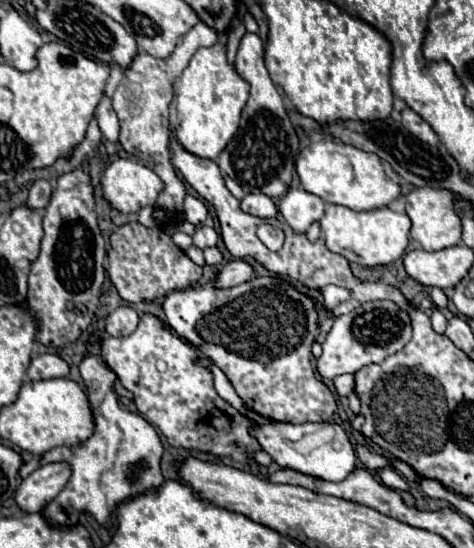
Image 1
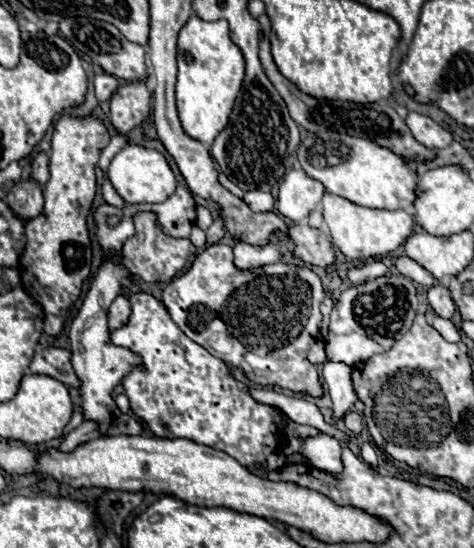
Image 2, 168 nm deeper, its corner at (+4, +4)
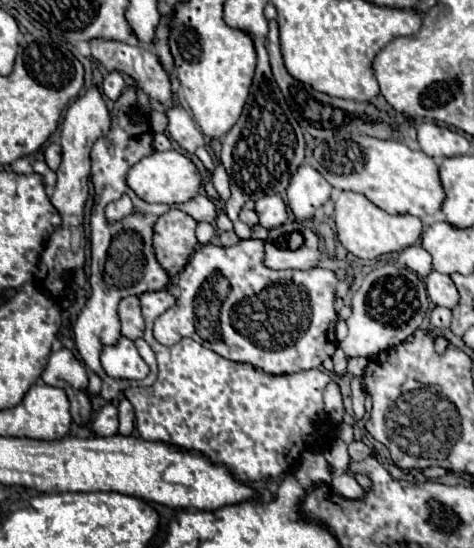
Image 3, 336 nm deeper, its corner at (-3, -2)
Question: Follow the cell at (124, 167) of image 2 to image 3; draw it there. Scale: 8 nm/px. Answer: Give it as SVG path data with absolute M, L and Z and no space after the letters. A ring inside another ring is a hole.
M168 150L168 152L154 152L142 158L142 162L136 162L128 174L128 186L146 202L180 204L198 194L198 190L202 188L202 176L198 174L196 164L188 156L176 150Z

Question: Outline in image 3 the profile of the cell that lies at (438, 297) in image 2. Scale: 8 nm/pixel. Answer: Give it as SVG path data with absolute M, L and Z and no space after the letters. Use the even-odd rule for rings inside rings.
M432 270L426 276L426 288L428 288L428 296L436 306L446 306L446 308L454 308L458 302L458 290L454 286L454 282L446 276L440 274L436 270Z

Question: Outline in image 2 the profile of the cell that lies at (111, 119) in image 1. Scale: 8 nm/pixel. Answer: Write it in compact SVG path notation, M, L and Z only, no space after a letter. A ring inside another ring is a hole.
M111 74L95 76L95 96L97 96L97 100L107 102L111 98L111 94L117 90L117 86L119 86L119 82Z

